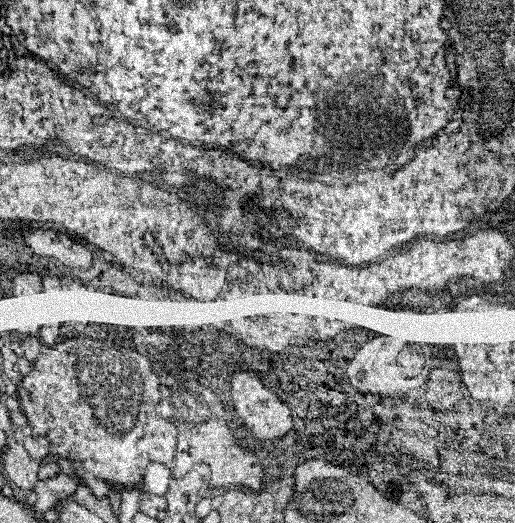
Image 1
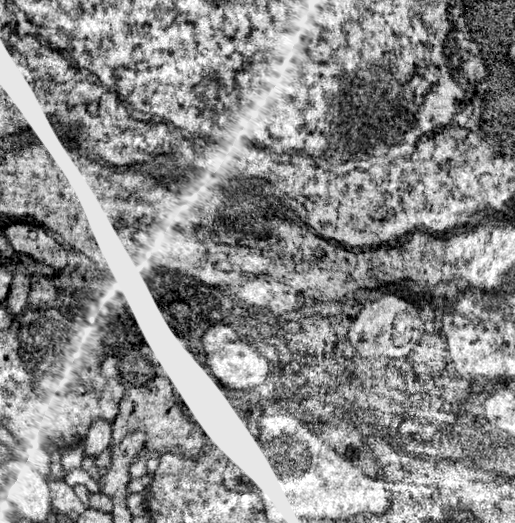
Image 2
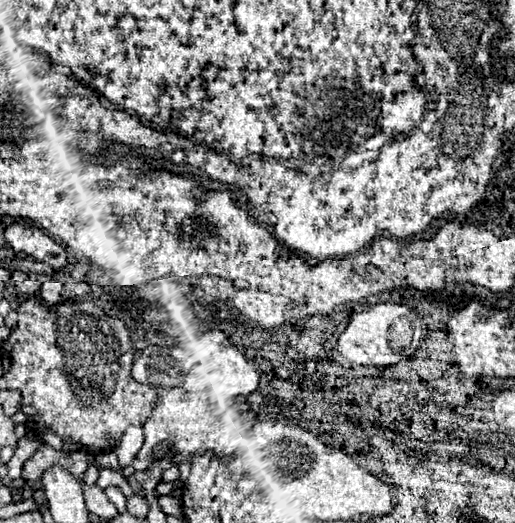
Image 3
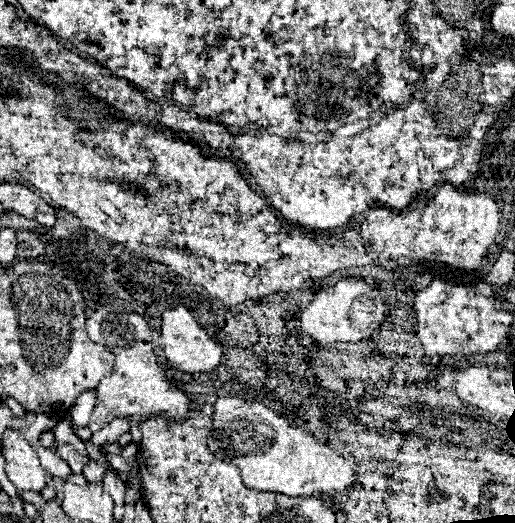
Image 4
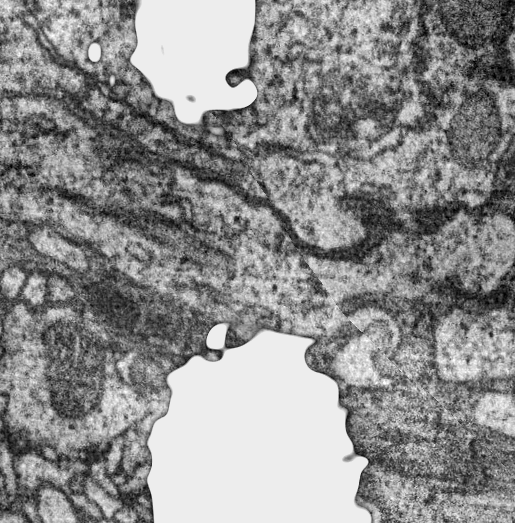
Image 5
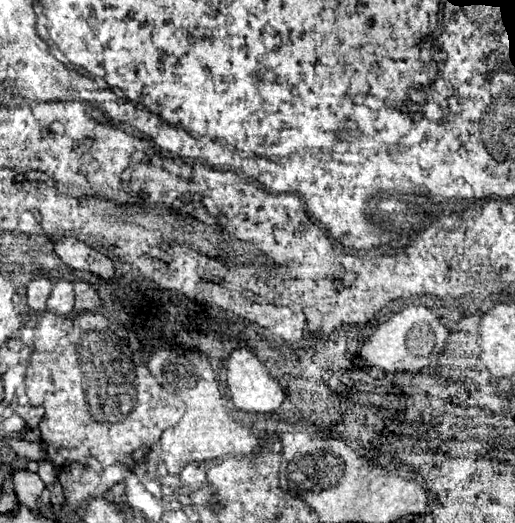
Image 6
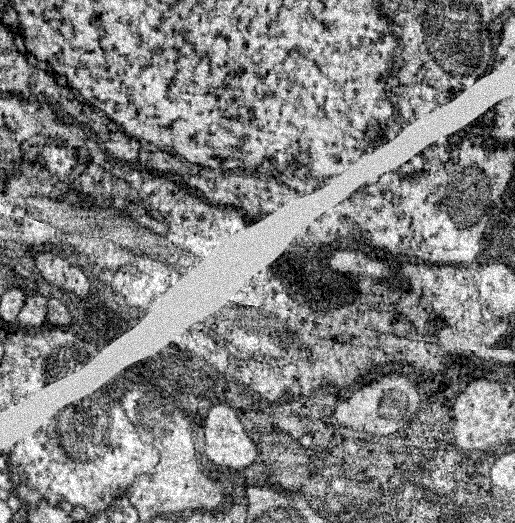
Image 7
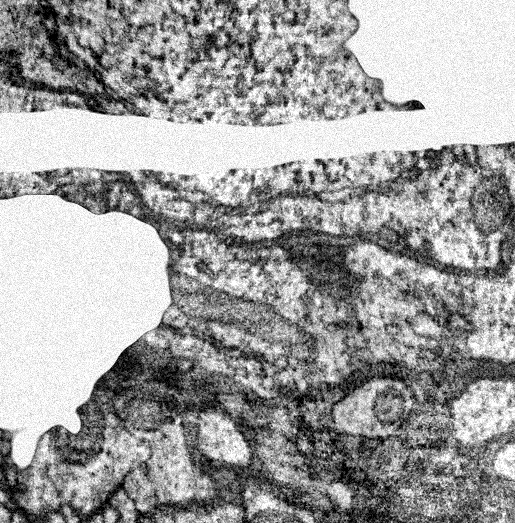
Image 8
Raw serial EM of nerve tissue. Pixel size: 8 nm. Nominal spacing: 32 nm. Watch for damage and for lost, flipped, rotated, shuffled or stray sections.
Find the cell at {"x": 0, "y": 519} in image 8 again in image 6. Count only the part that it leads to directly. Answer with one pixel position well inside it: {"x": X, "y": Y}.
{"x": 28, "y": 485}

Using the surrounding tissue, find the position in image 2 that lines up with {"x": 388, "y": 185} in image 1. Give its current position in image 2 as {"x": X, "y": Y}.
{"x": 391, "y": 176}

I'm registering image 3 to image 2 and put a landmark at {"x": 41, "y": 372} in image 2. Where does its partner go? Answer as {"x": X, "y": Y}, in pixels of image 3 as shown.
{"x": 77, "y": 362}

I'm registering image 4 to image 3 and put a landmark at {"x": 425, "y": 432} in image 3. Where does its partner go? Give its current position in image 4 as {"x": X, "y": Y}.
{"x": 388, "y": 407}

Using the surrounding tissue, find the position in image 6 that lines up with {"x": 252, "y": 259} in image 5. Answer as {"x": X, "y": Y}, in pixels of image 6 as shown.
{"x": 277, "y": 250}

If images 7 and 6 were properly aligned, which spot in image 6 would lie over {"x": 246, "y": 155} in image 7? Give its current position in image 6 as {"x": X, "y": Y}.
{"x": 296, "y": 136}

